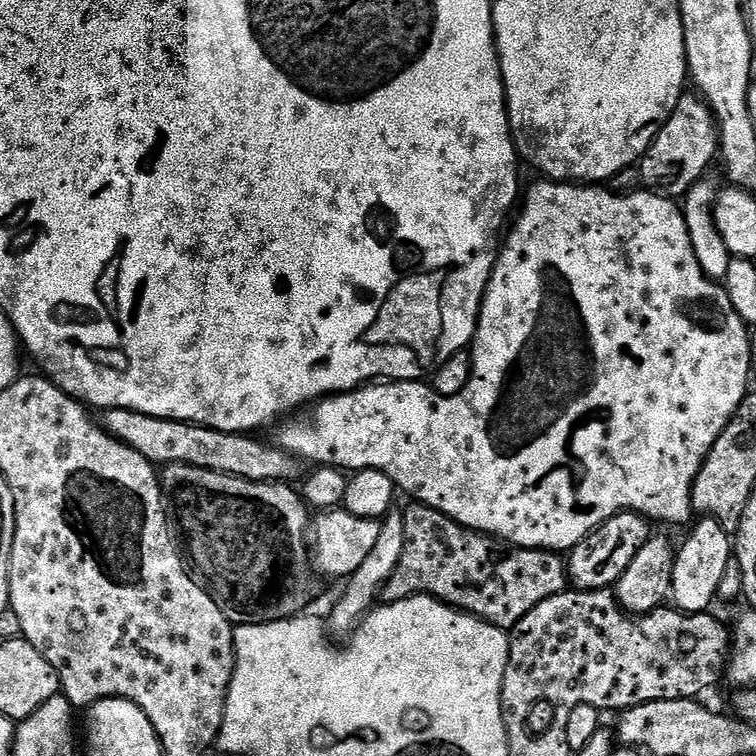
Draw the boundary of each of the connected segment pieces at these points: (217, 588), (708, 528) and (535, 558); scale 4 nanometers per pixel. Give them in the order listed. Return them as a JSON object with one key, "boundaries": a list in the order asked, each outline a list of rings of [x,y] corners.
{"boundaries":[[[[165,464],[159,469],[158,475],[160,477],[160,493],[164,496],[164,513],[168,515],[171,531],[175,533],[182,545],[182,556],[186,561],[186,567],[191,572],[192,579],[199,583],[202,590],[206,590],[206,594],[210,594],[214,606],[218,606],[218,610],[222,610],[222,614],[226,614],[226,618],[231,624],[234,626],[272,624],[276,620],[290,620],[299,617],[303,613],[300,611],[319,594],[319,582],[321,583],[321,581],[318,579],[310,559],[310,509],[304,503],[303,496],[291,483],[250,482],[246,478],[238,478],[214,470],[202,470],[198,466],[189,464]]],[[[711,518],[697,519],[691,528],[688,541],[682,546],[679,545],[676,554],[670,600],[679,611],[704,614],[711,609],[708,607],[711,606],[712,600],[717,599],[716,591],[722,582],[722,574],[726,574],[726,562],[734,559],[734,540],[720,525],[720,521]]],[[[419,502],[409,503],[404,513],[404,545],[402,558],[394,574],[380,589],[379,599],[385,604],[399,600],[409,600],[411,596],[427,594],[452,608],[459,608],[469,616],[477,616],[493,624],[495,628],[510,630],[538,602],[558,595],[569,587],[568,566],[565,557],[559,552],[550,552],[547,548],[517,548],[506,540],[497,540],[487,532],[475,532],[472,528],[454,522],[446,514],[434,510]]]]}

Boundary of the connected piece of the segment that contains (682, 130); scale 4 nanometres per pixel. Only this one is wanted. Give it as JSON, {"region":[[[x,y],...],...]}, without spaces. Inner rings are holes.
{"region":[[[685,94],[681,96],[678,106],[674,106],[674,110],[668,116],[668,119],[655,129],[651,146],[647,148],[638,161],[641,185],[645,189],[659,192],[661,196],[683,198],[700,179],[705,177],[707,172],[704,171],[711,166],[712,160],[714,164],[717,156],[718,129],[712,111],[700,99],[699,95]]]}

